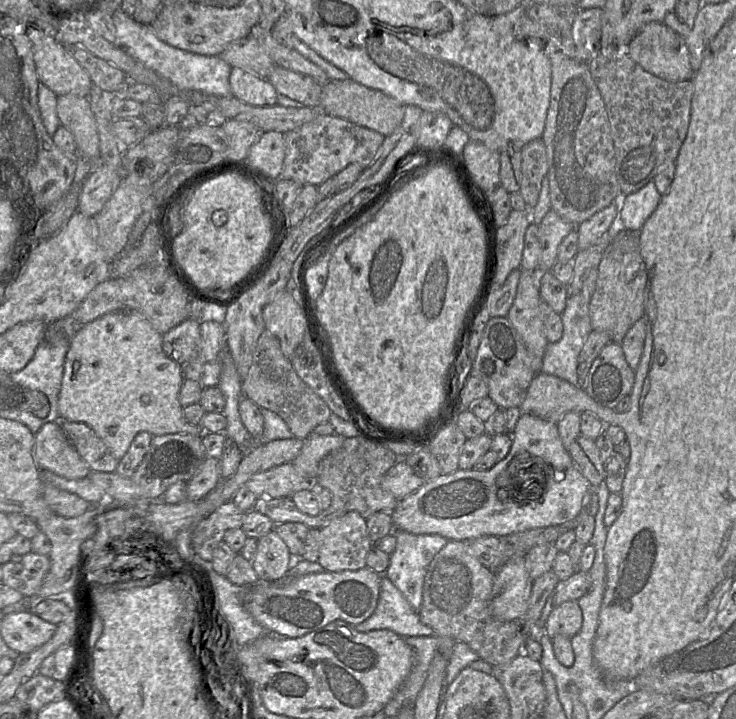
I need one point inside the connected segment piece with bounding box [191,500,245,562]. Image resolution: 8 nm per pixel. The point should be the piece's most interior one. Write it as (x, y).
(208, 532)

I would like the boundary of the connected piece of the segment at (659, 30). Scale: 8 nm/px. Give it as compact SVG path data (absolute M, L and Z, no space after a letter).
M649 22L642 26L629 42L626 53L645 71L669 82L692 80L695 74L685 41L663 22Z

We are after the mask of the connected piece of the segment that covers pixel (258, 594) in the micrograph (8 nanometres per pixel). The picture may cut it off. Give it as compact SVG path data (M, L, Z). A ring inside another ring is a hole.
M368 568L357 571L322 572L295 579L285 575L278 581L260 582L246 590L246 610L268 633L298 638L335 620L357 625L376 609L383 575Z

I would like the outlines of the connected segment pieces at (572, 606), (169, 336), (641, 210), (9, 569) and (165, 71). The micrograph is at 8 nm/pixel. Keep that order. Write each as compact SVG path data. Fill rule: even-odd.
M569 600L552 610L544 624L544 630L551 639L558 634L572 638L580 631L582 623L583 615L578 602Z
M192 318L162 334L162 348L165 354L180 365L197 356L200 342L200 321Z
M653 180L639 190L623 195L618 202L618 224L625 229L639 232L657 208L661 196Z
M31 551L23 556L14 557L2 565L1 583L17 590L24 598L32 598L40 589L49 569L49 555Z
M119 7L112 14L116 29L114 45L141 62L146 68L168 79L180 91L197 91L210 96L233 97L229 77L230 65L220 56L203 56L190 53L160 40L150 25L140 24Z

